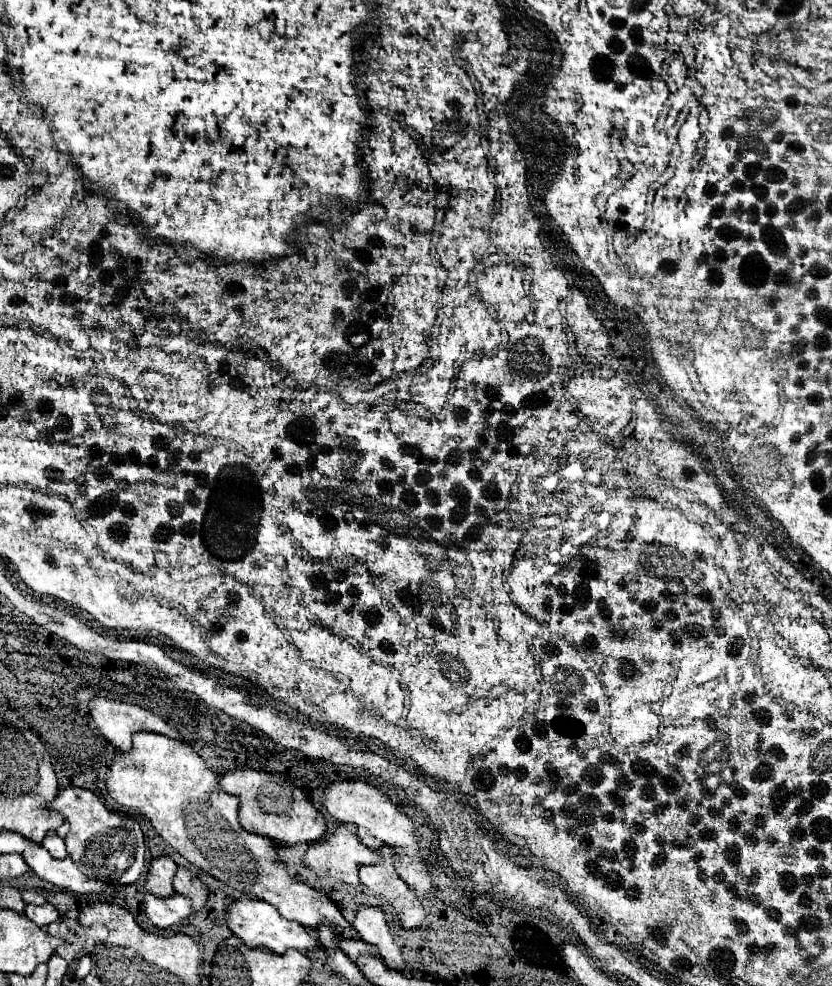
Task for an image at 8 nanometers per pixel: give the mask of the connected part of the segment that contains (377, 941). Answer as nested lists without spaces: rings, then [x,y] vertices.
[[[367,906],[367,908],[357,910],[355,918],[353,918],[353,926],[357,928],[363,942],[377,948],[381,960],[389,968],[405,970],[405,960],[403,960],[401,950],[397,948],[391,932],[389,932],[389,924],[387,924],[381,908]]]

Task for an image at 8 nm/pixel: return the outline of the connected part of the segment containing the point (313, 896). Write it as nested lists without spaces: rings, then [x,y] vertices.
[[[153,732],[133,734],[133,750],[131,752],[115,752],[113,762],[111,762],[107,776],[105,776],[105,784],[107,784],[109,796],[119,806],[123,806],[127,810],[143,812],[151,820],[151,824],[159,832],[159,836],[163,840],[167,840],[183,858],[187,858],[199,870],[209,872],[223,884],[231,886],[243,894],[249,894],[251,898],[259,898],[259,900],[273,904],[287,920],[295,920],[295,922],[309,926],[309,928],[315,928],[321,922],[335,924],[339,930],[351,928],[351,924],[343,918],[341,910],[323,892],[303,886],[303,884],[289,878],[285,864],[275,862],[275,842],[271,838],[251,834],[241,828],[241,824],[237,820],[237,810],[239,810],[237,798],[225,794],[219,788],[217,774],[207,768],[203,758],[197,754],[197,750],[189,742],[177,742],[177,740],[165,738],[163,734],[153,734]]]

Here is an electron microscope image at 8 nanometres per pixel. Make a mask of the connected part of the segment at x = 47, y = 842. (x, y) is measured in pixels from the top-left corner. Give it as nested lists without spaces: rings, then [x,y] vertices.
[[[49,832],[49,834],[43,838],[41,844],[51,852],[53,858],[65,858],[65,856],[67,856],[65,842],[63,842],[63,838],[57,836],[57,832]]]

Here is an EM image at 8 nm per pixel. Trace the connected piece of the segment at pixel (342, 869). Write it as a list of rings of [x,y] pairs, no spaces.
[[[339,824],[335,832],[331,834],[325,834],[317,844],[317,846],[311,846],[305,856],[303,856],[303,864],[307,868],[311,868],[319,878],[335,878],[335,880],[341,880],[345,884],[353,884],[357,886],[359,884],[359,876],[357,876],[357,868],[361,864],[371,864],[371,862],[379,862],[379,856],[363,846],[355,834],[355,826],[349,826],[349,824]]]

